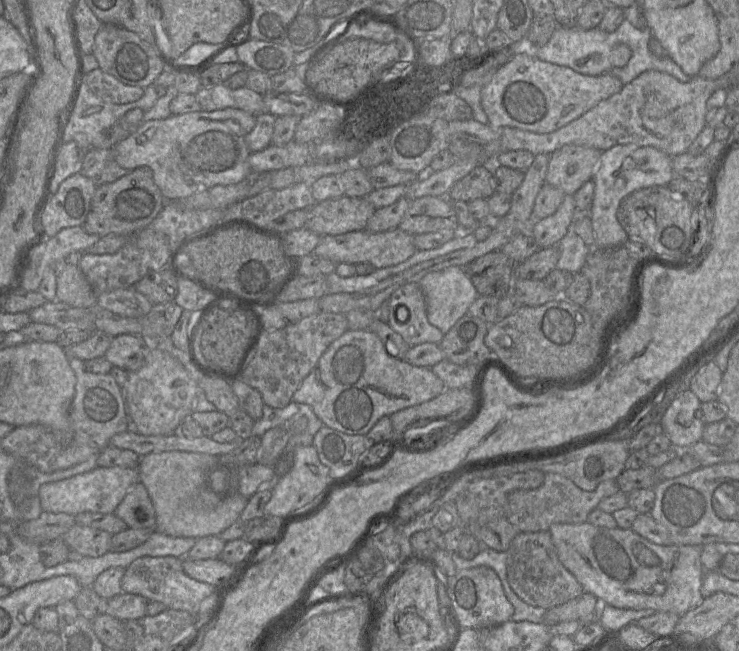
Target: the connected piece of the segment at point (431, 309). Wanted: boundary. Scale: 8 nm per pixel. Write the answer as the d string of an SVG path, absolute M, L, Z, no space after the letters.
M449 266L429 272L419 281L430 324L444 334L467 314L478 292L464 267Z

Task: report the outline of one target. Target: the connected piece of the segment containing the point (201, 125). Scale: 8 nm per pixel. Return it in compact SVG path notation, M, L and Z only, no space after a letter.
M235 108L171 115L166 119L142 123L129 137L113 147L114 157L119 166L128 171L149 167L166 201L178 201L217 185L239 183L253 175L248 163L251 151L245 143L245 136L254 128L255 123L256 116Z

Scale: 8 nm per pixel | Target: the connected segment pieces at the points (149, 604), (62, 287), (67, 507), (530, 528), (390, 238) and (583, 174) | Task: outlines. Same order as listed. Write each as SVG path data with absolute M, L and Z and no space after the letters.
M120 593L108 600L107 614L120 621L138 619L145 616L155 616L167 607L158 601L137 594Z
M63 261L53 266L56 273L56 300L73 307L91 307L96 295L78 266Z
M100 467L63 480L42 484L39 499L42 511L77 515L82 512L113 513L130 488L139 481L138 467Z
M545 473L543 484L533 490L516 490L507 498L507 519L521 532L548 531L556 523L581 524L600 501L619 492L616 479L604 480L593 491L579 488L572 480L557 473Z
M398 227L385 232L370 232L364 229L339 235L320 236L321 239L313 254L331 260L334 263L353 265L368 263L375 268L385 268L407 260L417 251L413 244L413 236Z
M564 145L550 155L546 183L574 195L593 174L602 151L577 145Z

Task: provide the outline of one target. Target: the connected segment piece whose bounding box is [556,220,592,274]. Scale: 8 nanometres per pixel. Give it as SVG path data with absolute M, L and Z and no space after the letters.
M575 220L569 225L565 236L557 244L560 257L556 267L571 273L580 272L592 247L587 246L575 232Z

